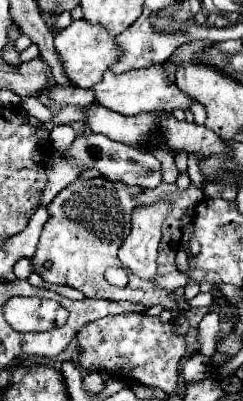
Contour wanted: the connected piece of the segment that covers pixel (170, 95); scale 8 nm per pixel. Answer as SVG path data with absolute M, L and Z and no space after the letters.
M157 64L153 68L143 68L143 70L131 70L125 74L113 74L111 70L107 70L101 82L93 86L93 90L95 90L95 102L123 116L135 116L141 112L157 112L157 110L173 112L175 108L189 110L189 106L195 102L193 98L189 98L189 94L177 90L177 84L169 80L169 74L165 74L163 64Z

